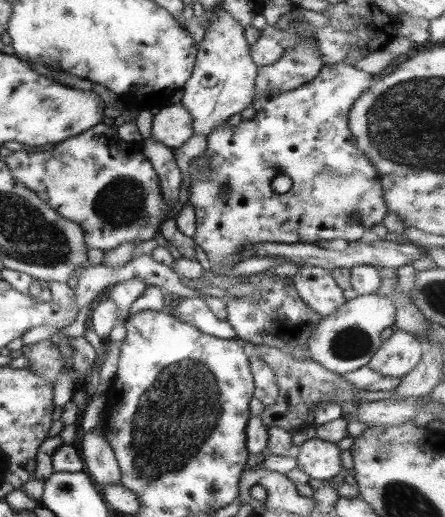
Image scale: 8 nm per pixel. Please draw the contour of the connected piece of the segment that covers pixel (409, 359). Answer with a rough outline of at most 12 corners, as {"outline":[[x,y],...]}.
{"outline":[[395,330],[366,364],[401,379],[417,366],[424,345]]}

